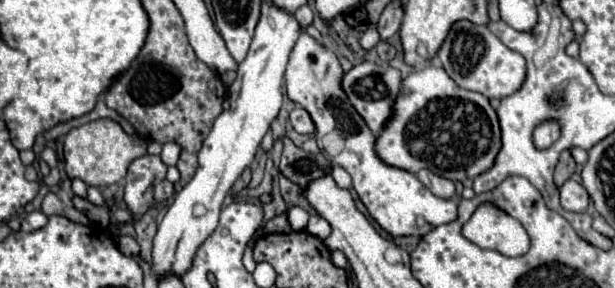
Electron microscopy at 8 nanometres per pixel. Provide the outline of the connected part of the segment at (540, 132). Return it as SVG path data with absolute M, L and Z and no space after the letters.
M542 121L542 125L534 129L534 145L538 145L538 149L550 147L558 137L560 137L558 121Z

